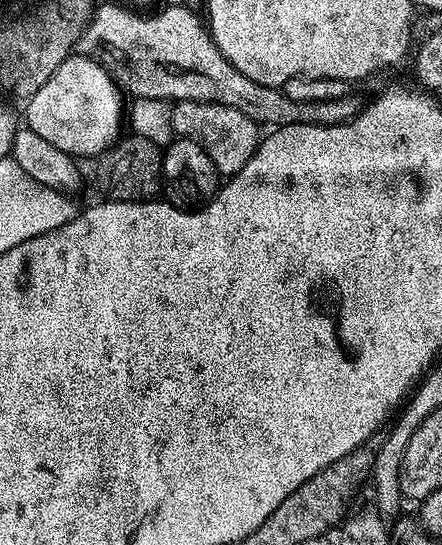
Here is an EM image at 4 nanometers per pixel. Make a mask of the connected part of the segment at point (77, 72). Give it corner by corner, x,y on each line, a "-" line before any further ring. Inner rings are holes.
75,56
64,60
46,86
27,101
26,126
66,154
77,158
100,156
120,132
120,115
126,112
126,106
124,110
120,101
122,88
113,73
108,73
98,61

